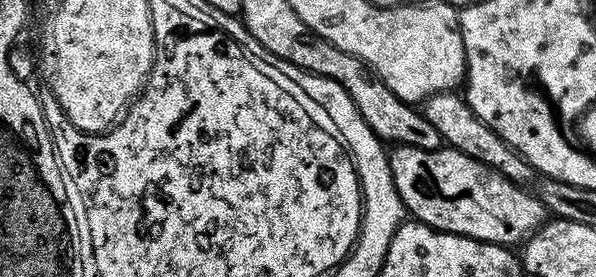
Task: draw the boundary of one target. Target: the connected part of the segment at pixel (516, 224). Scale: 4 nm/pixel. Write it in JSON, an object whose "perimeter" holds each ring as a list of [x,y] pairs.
{"perimeter":[[[398,144],[388,152],[388,165],[400,201],[404,203],[405,213],[421,224],[437,228],[439,232],[458,234],[487,244],[516,246],[533,236],[546,223],[546,209],[538,198],[534,198],[534,194],[514,186],[514,182],[502,178],[502,174],[470,158],[470,154],[462,154],[462,150],[457,148],[441,146],[434,150],[422,150]]]}

